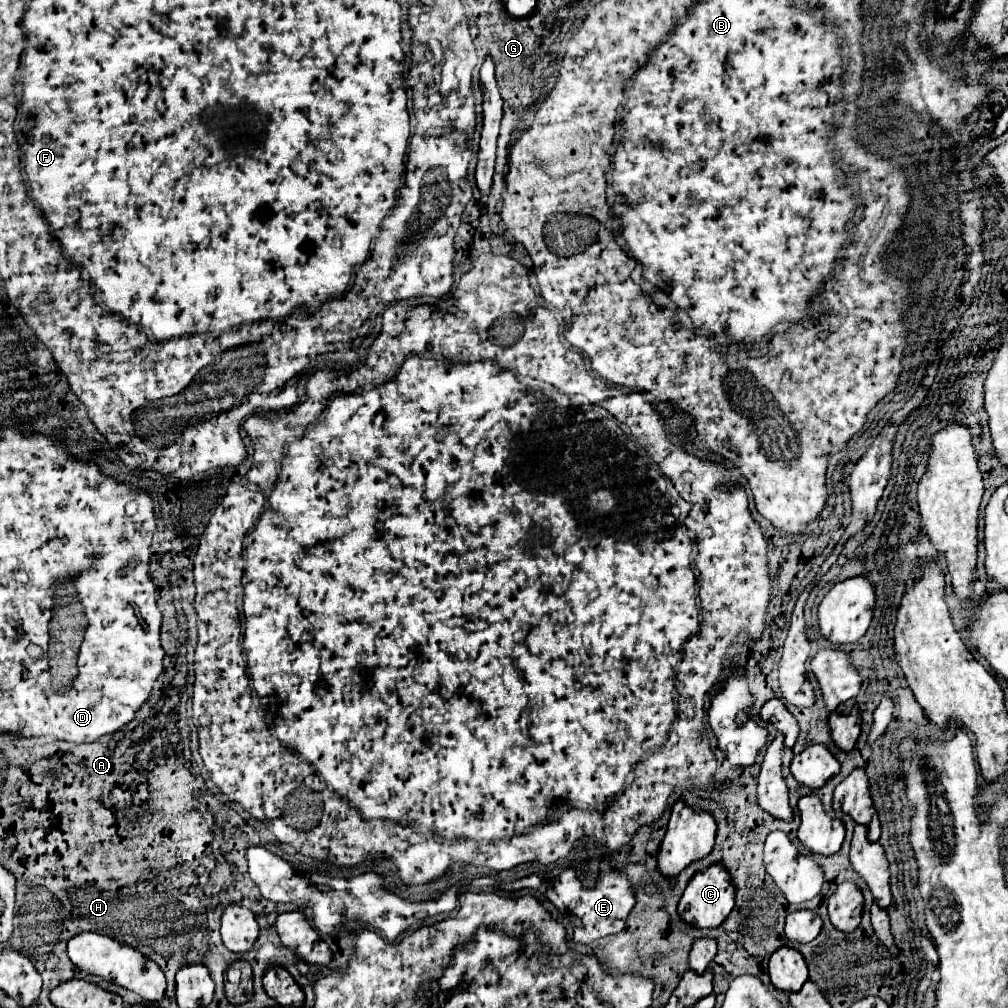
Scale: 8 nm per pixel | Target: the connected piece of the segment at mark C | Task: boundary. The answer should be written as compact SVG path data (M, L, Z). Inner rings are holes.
M714 863L694 873L682 895L678 911L686 923L692 923L700 929L710 929L710 927L718 927L730 915L730 911L734 909L734 897L736 897L736 887L728 875L728 869L722 863Z

